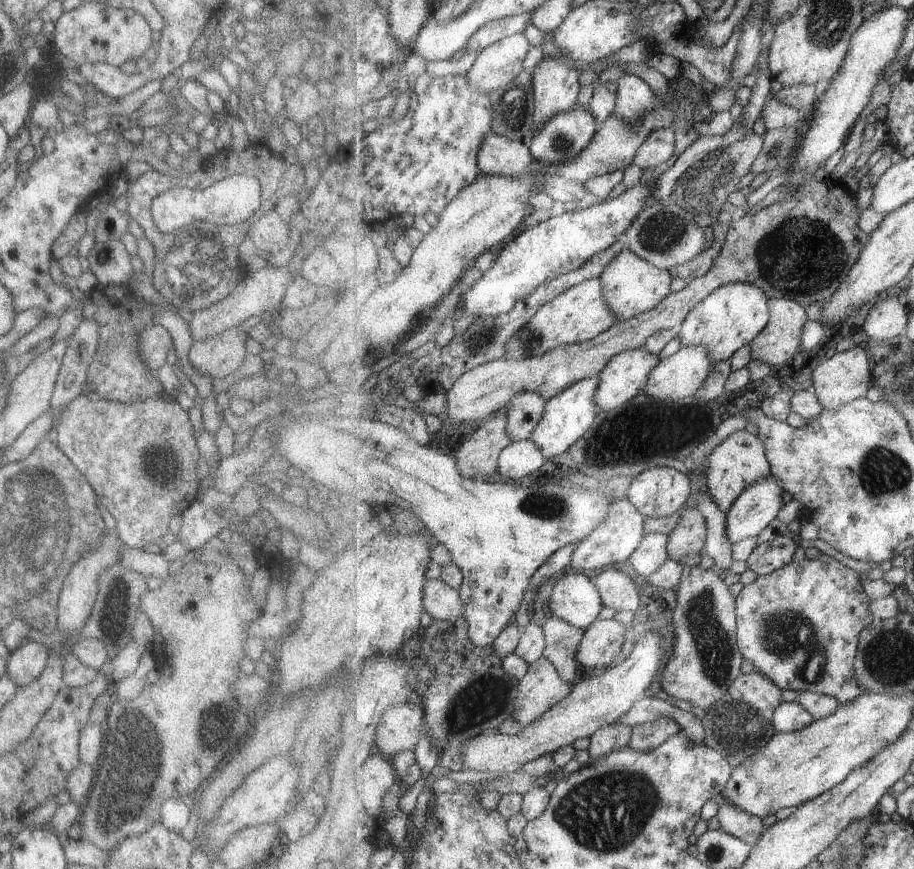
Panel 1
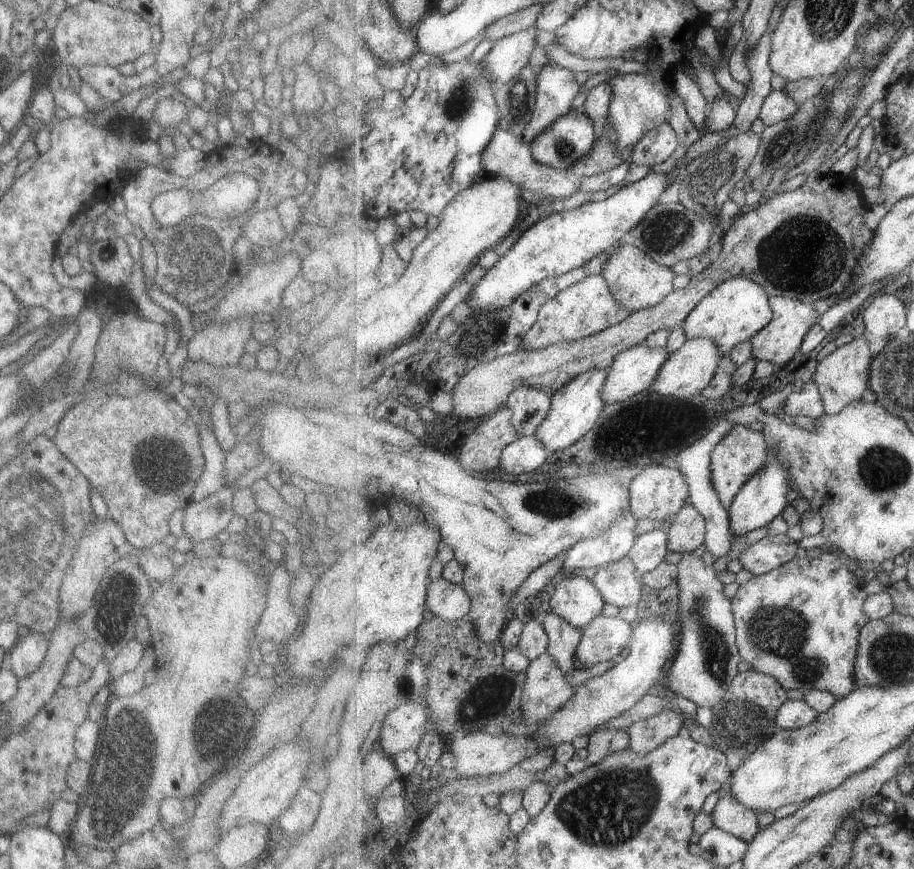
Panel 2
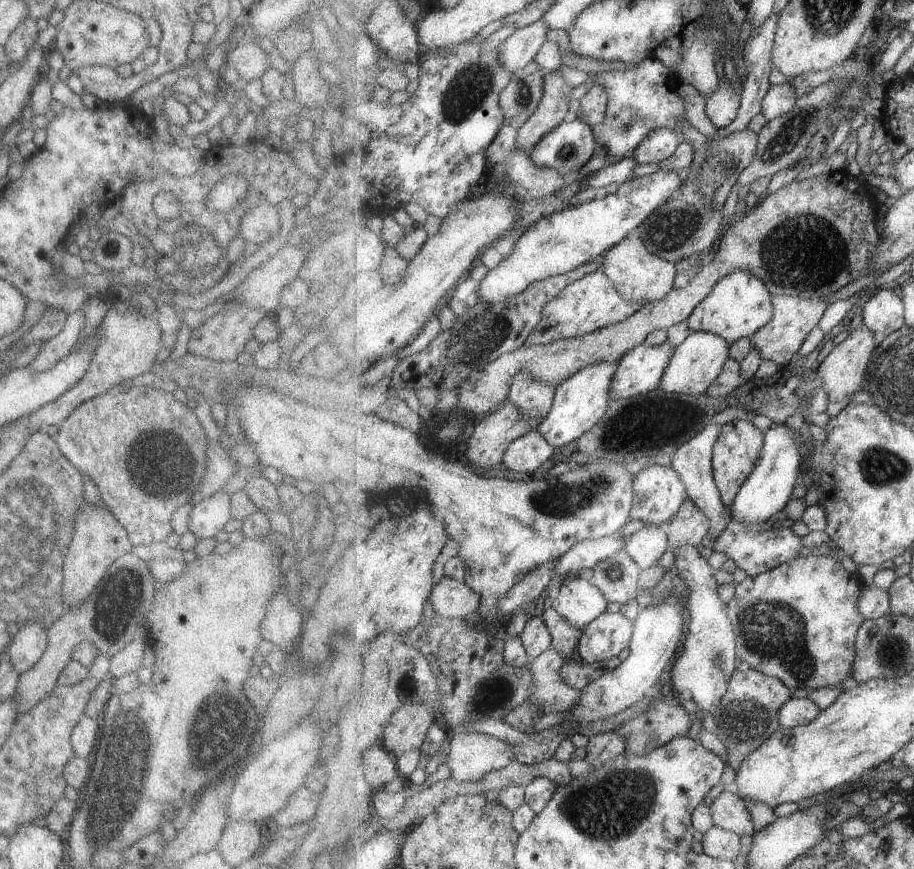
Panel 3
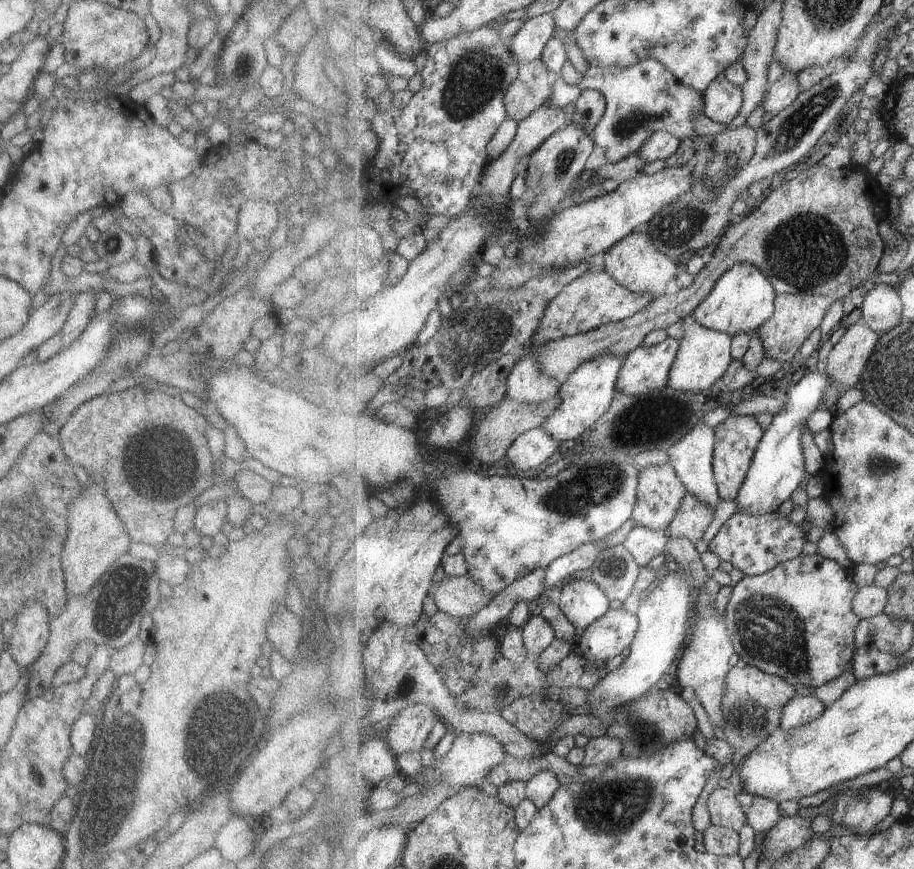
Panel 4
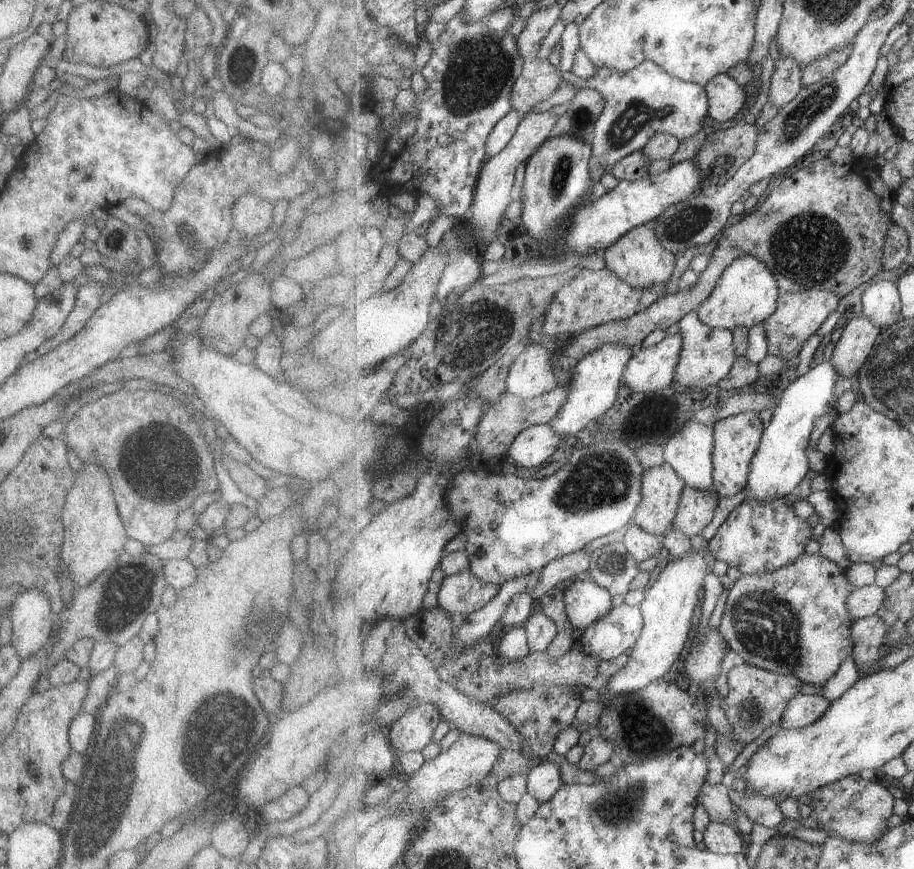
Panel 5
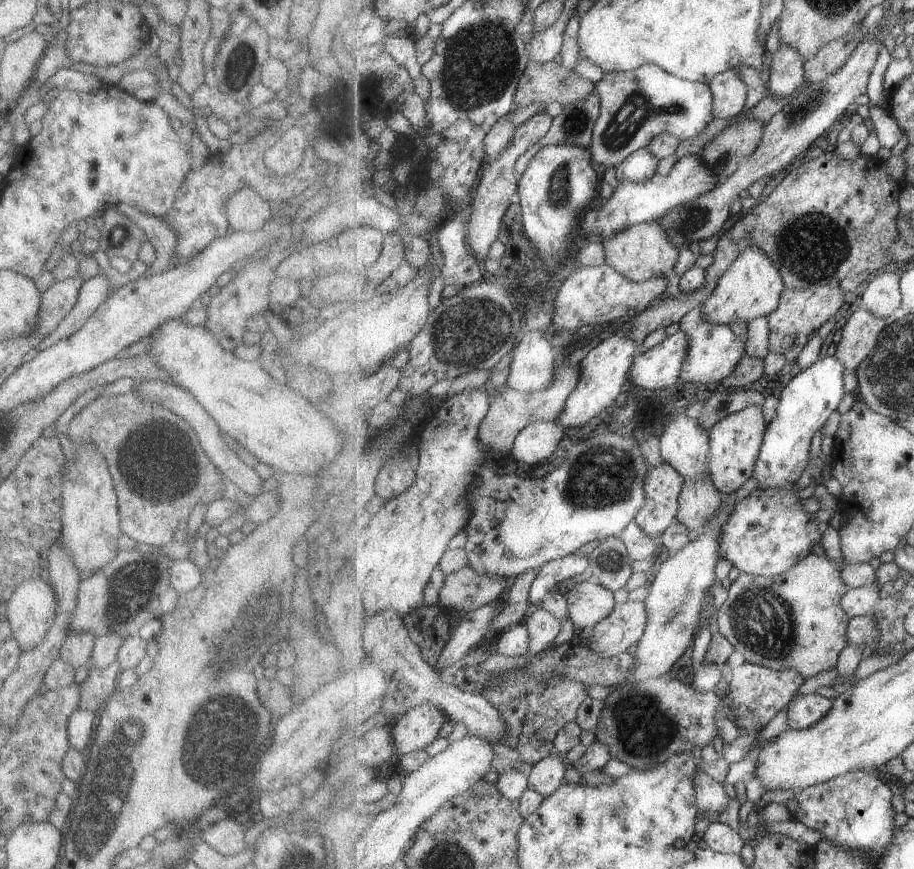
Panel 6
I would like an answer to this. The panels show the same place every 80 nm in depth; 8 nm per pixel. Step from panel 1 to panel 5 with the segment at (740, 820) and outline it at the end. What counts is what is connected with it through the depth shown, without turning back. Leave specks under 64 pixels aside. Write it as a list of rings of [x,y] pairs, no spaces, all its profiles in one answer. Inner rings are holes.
[[[705,784],[700,794],[700,804],[709,814],[709,819],[713,823],[721,823],[735,827],[739,809],[729,798],[729,787],[723,784],[709,786]]]

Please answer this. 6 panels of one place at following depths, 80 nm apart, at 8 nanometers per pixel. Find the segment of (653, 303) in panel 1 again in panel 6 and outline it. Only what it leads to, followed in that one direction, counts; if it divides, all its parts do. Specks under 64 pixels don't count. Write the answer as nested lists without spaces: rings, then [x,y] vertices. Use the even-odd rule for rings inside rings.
[[[657,221],[639,223],[617,233],[606,240],[605,248],[606,263],[636,283],[647,282],[655,277],[667,277],[679,258],[679,250],[672,245],[666,230]]]

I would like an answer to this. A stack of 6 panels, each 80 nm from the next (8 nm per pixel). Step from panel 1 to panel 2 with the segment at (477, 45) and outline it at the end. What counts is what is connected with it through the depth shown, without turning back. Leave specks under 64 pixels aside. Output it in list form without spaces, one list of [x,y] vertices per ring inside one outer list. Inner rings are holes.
[[[543,4],[529,6],[521,10],[521,12],[497,20],[497,22],[485,30],[482,40],[489,39],[497,43],[500,39],[506,38],[511,34],[516,34],[536,26],[543,8],[545,8]]]

